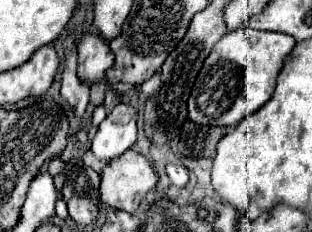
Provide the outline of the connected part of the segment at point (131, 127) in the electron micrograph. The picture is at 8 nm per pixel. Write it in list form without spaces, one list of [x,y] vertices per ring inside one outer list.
[[[116,105],[112,113],[100,123],[96,137],[92,139],[90,149],[94,147],[94,155],[108,163],[120,157],[136,143],[136,111],[132,105]]]

